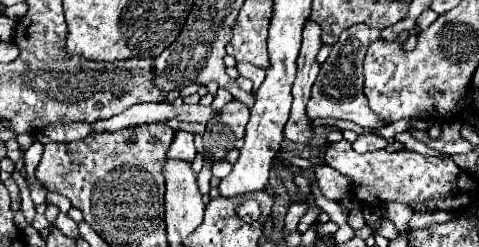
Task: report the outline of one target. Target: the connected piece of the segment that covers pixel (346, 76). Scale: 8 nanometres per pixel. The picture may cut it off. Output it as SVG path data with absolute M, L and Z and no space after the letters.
M353 25L351 29L345 29L339 37L339 41L331 47L331 53L327 57L329 67L321 67L319 77L313 85L313 95L307 103L307 113L311 119L349 119L357 123L363 129L379 129L385 127L385 121L381 121L367 105L363 95L363 57L367 53L369 43L379 39L379 29L373 29L369 25Z

